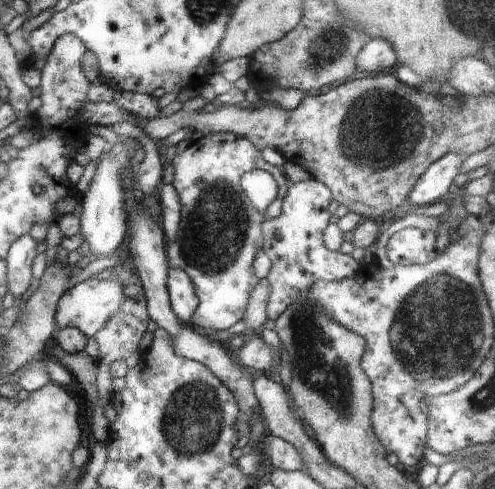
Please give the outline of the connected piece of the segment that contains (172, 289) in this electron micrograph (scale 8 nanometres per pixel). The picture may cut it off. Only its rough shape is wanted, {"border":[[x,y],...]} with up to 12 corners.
{"border":[[168,265],[167,293],[177,319],[192,325],[199,305],[183,269]]}

